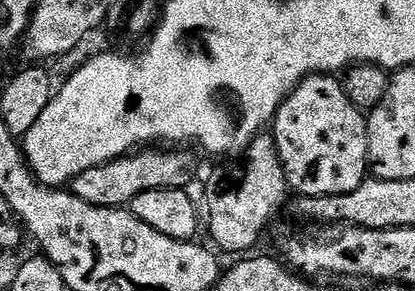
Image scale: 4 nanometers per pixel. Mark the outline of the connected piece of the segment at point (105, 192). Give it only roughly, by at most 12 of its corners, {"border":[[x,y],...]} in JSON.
{"border":[[136,150],[72,179],[90,206],[146,190],[187,189],[192,150]]}

